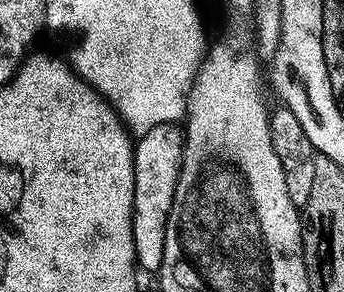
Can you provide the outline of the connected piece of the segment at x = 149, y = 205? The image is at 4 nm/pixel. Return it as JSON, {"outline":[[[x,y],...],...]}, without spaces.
{"outline":[[[179,124],[150,127],[150,131],[139,134],[132,154],[134,155],[134,251],[136,263],[141,270],[155,274],[162,267],[162,255],[166,255],[166,223],[170,219],[170,207],[174,203],[174,191],[180,178],[184,158],[184,134]]]}

